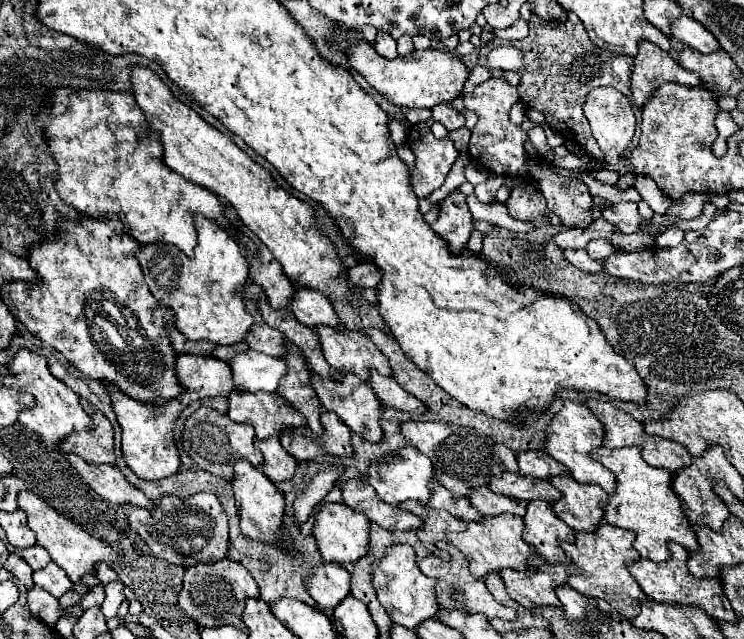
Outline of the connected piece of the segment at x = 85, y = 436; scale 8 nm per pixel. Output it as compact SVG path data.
M101 411L91 413L93 431L71 433L61 445L63 453L73 453L91 465L115 465L115 445L113 445L113 425Z

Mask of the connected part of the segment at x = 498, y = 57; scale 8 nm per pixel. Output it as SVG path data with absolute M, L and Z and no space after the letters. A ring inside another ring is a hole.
M505 45L505 47L497 47L493 51L489 51L487 55L489 67L491 69L501 69L501 71L525 71L525 59L523 59L523 51L513 47L513 45Z

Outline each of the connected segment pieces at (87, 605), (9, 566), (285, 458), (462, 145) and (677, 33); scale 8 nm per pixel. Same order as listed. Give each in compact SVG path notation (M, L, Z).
M95 585L89 593L85 593L83 597L81 597L81 601L77 603L81 609L91 609L91 607L101 607L101 603L103 603L103 599L105 599L105 589L103 589L103 585Z
M11 553L9 555L9 559L5 561L5 569L9 571L9 573L13 573L27 589L31 589L33 587L33 579L31 579L31 567L19 557L19 555L15 555L15 553Z
M271 437L267 441L257 441L257 447L261 449L265 463L263 463L263 473L279 483L279 481L287 481L295 475L297 471L297 461L283 449L283 445L279 443L279 437Z
M463 127L457 131L451 131L448 133L448 136L453 141L458 151L462 152L468 149L469 140L471 137L471 131L469 129Z
M681 15L679 19L675 19L671 23L671 37L675 37L677 41L681 41L701 53L711 53L713 49L719 47L715 37L703 25L699 25L699 21L695 21L687 15Z

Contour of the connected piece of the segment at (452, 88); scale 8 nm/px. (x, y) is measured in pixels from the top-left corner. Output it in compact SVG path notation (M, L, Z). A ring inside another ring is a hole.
M333 23L333 33L329 33L329 41L331 45L343 45L343 53L347 55L349 65L357 73L361 73L377 93L381 93L397 107L435 107L439 103L453 101L461 93L463 83L469 77L467 67L457 57L439 49L425 49L419 53L413 51L405 57L399 55L395 59L385 59L373 49L373 45L369 45L361 31L347 29L339 23Z

